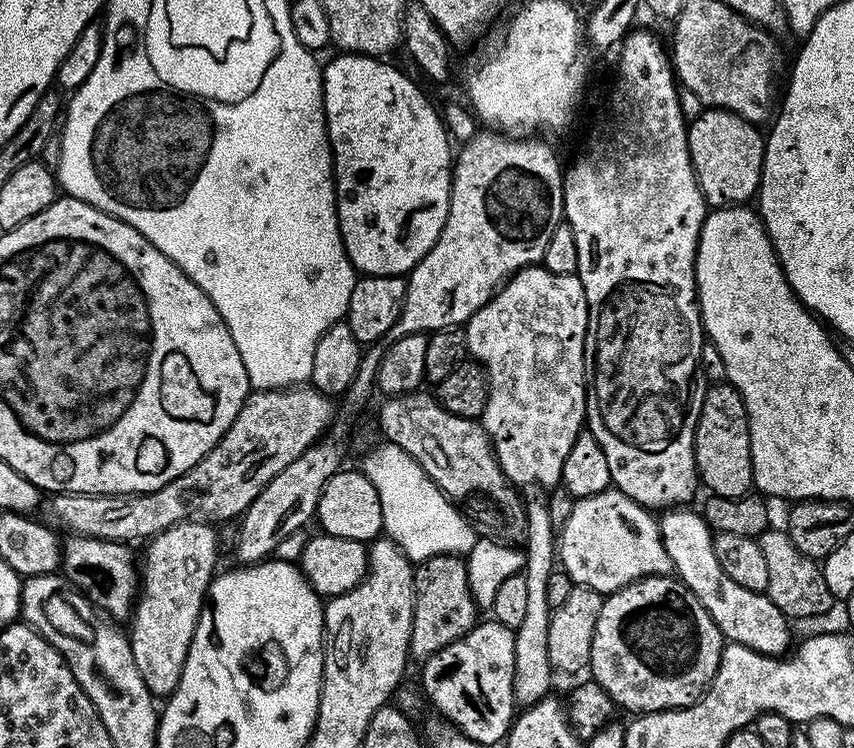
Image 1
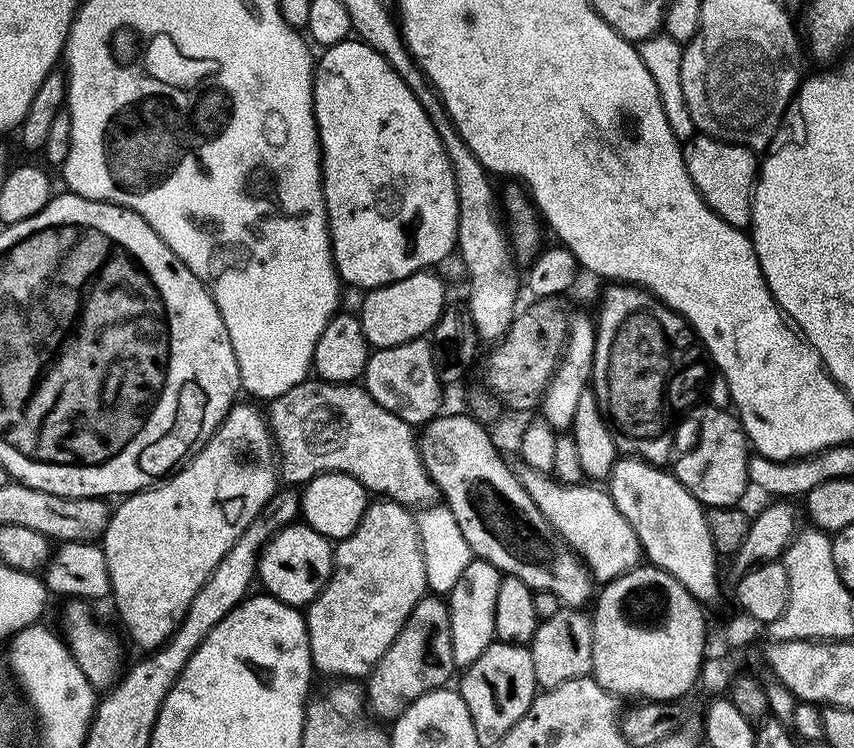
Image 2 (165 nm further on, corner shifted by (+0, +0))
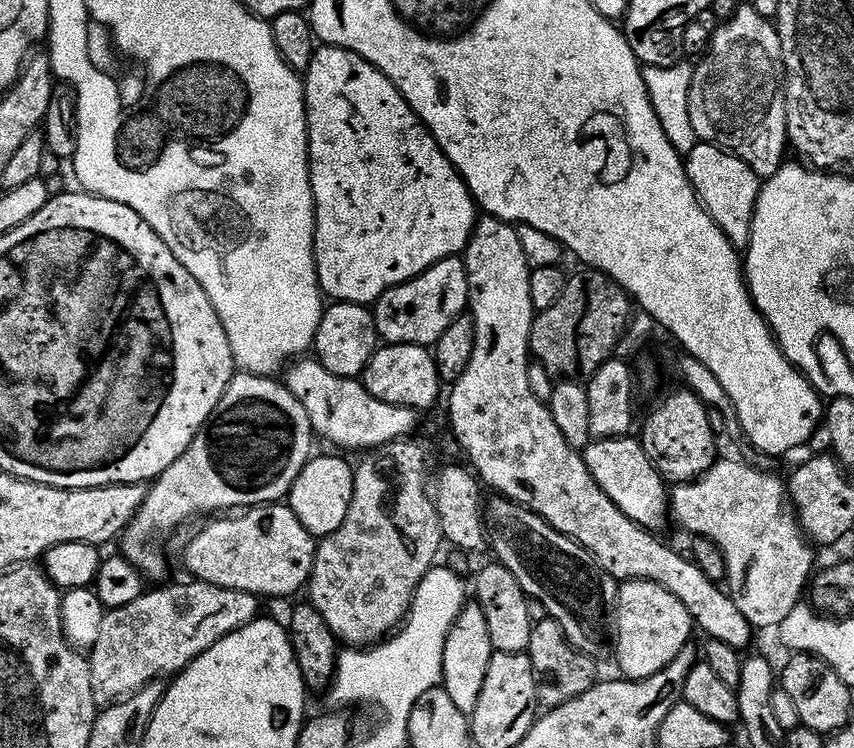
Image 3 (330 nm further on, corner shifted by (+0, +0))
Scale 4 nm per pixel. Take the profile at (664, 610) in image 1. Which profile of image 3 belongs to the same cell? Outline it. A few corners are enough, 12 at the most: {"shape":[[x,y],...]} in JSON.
{"shape":[[653,580],[616,590],[619,675],[641,680],[689,643],[686,606]]}

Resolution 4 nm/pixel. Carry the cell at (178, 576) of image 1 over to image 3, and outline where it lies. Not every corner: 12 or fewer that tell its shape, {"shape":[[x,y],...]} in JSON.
{"shape":[[237,371],[119,537],[145,581],[195,516],[287,497],[313,455],[302,402]]}

